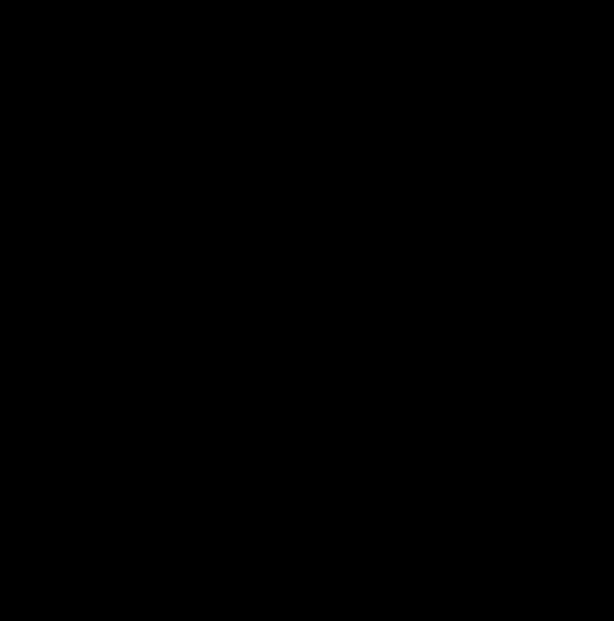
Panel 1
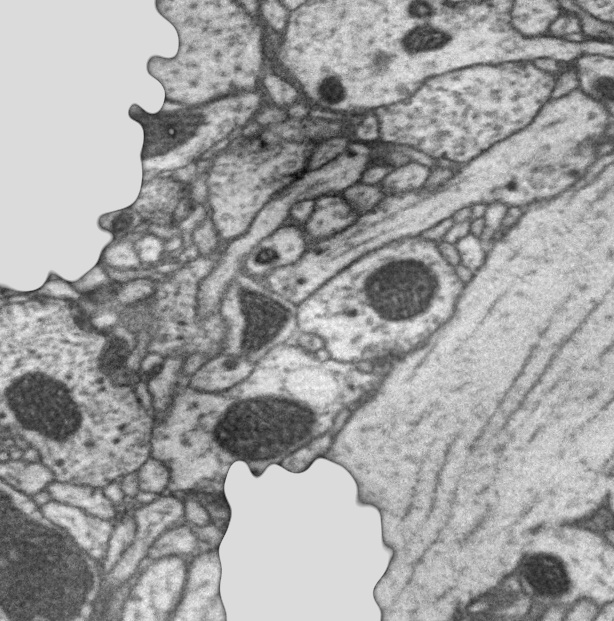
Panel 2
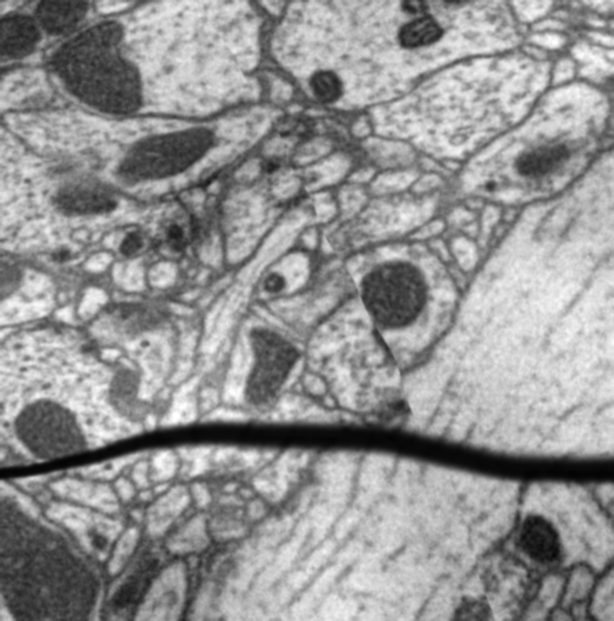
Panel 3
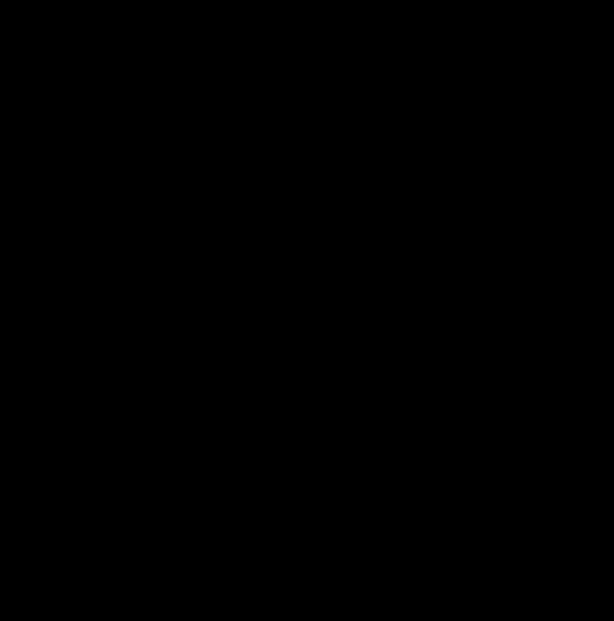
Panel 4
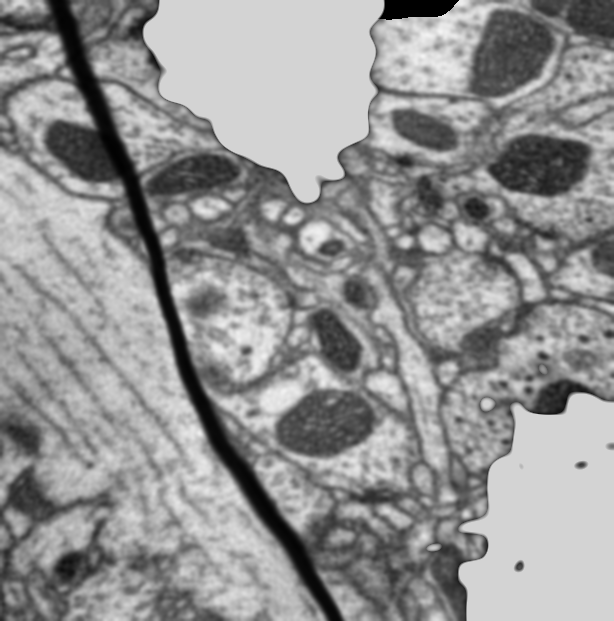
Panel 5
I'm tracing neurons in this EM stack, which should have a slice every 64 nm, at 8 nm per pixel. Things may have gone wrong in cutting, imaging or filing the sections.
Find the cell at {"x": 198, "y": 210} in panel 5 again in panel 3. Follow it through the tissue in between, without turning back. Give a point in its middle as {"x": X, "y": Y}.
{"x": 388, "y": 183}

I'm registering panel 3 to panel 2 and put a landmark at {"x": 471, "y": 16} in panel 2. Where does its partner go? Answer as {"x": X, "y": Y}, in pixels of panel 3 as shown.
{"x": 465, "y": 8}

